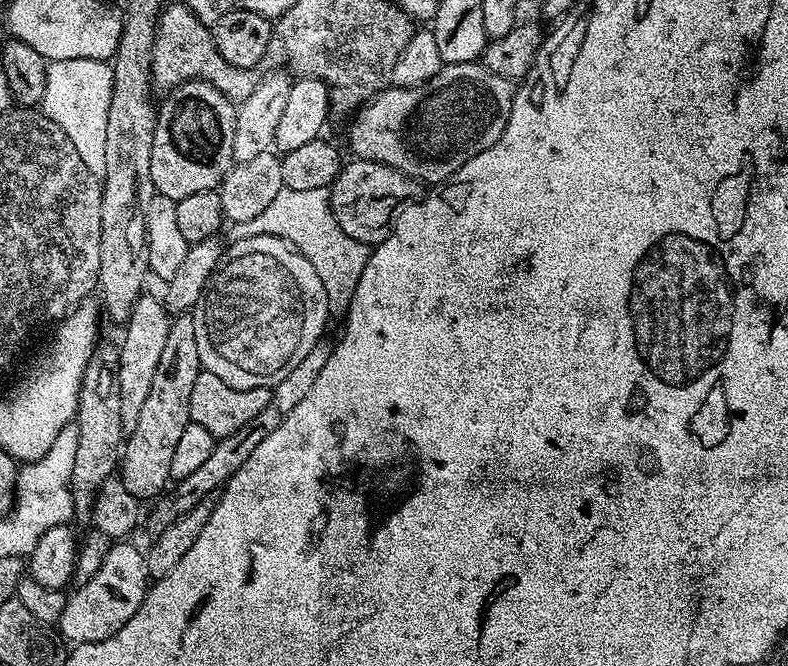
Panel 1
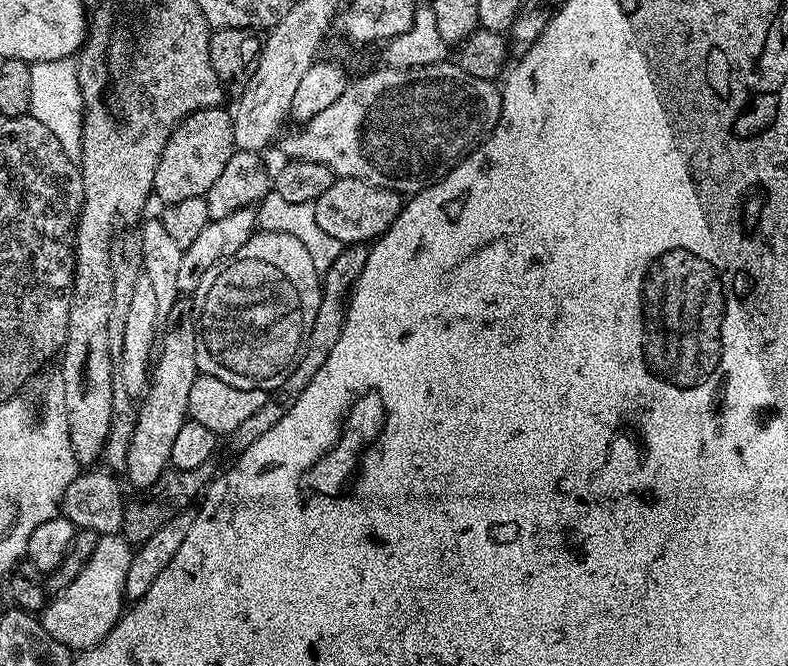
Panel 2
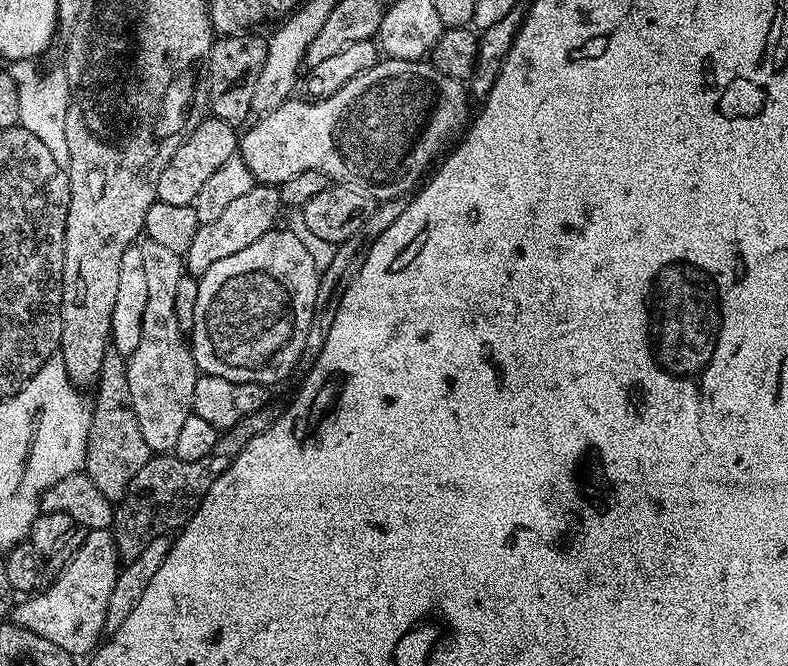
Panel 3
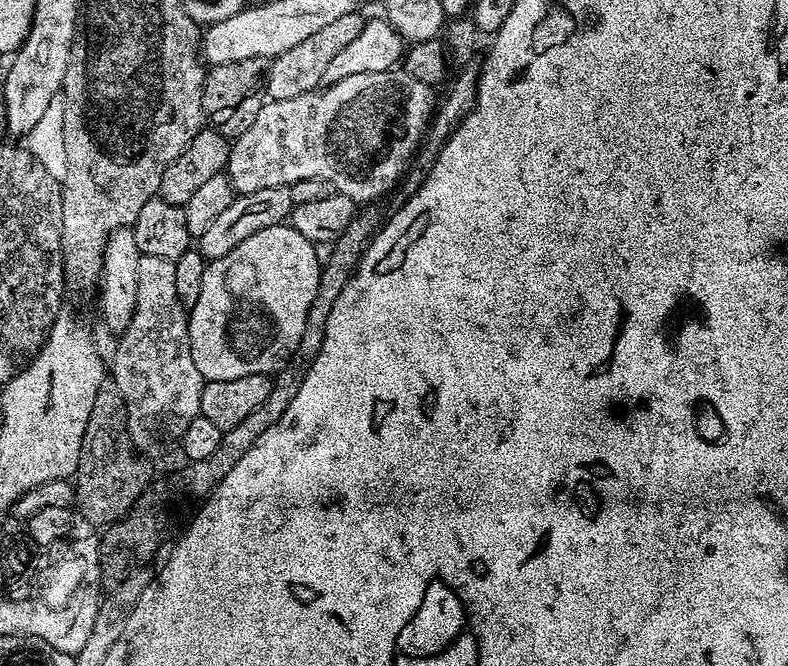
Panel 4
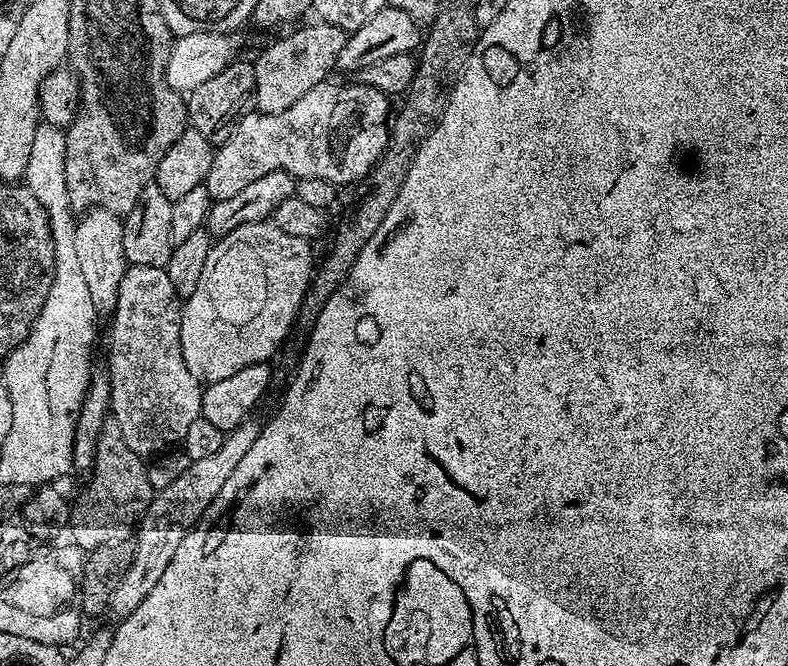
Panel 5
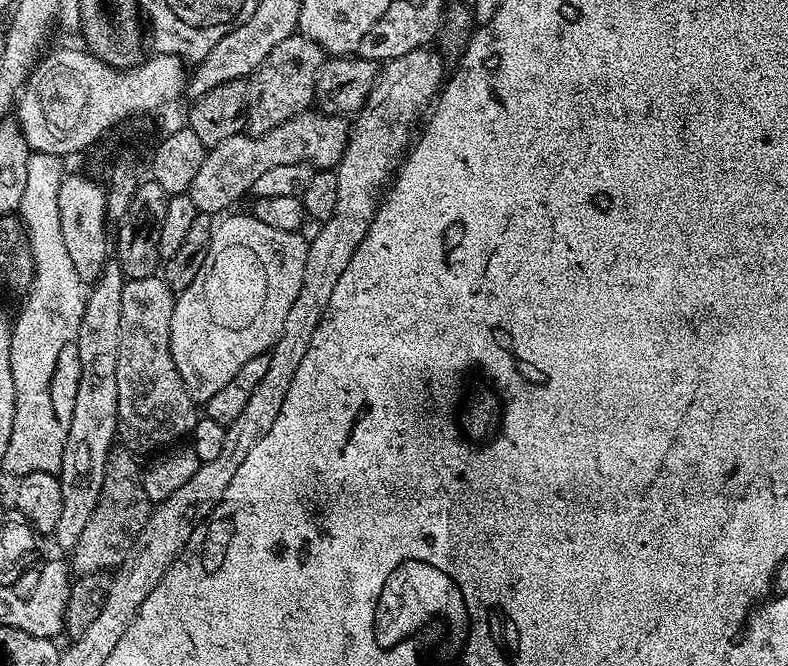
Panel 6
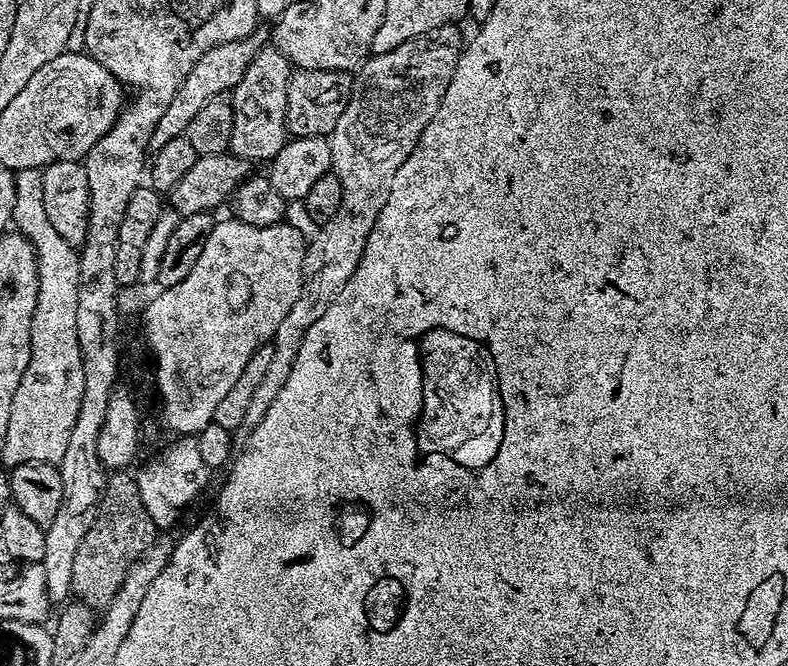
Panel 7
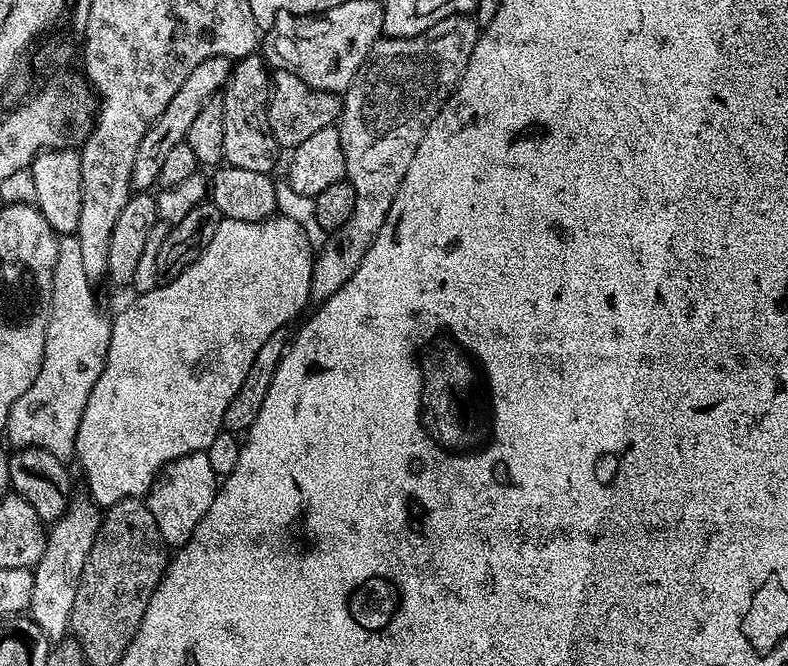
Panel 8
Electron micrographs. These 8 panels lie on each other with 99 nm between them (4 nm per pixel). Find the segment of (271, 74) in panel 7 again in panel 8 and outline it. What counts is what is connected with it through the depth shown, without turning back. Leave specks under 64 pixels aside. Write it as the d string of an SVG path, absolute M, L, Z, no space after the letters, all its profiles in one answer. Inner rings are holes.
M263 55L241 56L233 63L232 75L222 89L222 150L223 163L238 170L271 173L276 164L278 145L268 133L268 93L270 68Z

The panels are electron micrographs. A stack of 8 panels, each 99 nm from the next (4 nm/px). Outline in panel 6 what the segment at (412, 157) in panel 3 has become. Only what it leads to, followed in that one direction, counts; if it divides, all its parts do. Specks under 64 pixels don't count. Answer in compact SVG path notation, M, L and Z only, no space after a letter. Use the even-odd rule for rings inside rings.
M305 110L261 136L237 134L207 149L202 167L198 169L194 182L190 182L187 190L197 213L227 213L231 209L228 207L238 203L244 192L252 192L254 182L258 182L260 175L266 174L270 166L306 163L316 170L335 169L348 145L349 129L340 120L343 119L336 114Z

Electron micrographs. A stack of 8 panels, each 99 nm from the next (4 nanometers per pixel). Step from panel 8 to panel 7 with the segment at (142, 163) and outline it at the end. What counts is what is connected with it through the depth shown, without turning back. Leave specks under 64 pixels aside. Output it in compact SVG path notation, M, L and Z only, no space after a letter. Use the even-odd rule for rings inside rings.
M257 30L241 40L222 42L218 46L206 50L206 54L202 54L202 58L198 58L198 62L194 62L194 70L190 70L190 74L186 74L182 86L178 86L178 94L174 94L174 102L170 102L170 107L162 113L162 119L158 122L158 126L154 126L154 134L150 136L148 143L149 149L153 153L162 150L162 146L166 146L166 142L170 142L170 138L185 135L190 122L198 115L198 110L202 110L202 106L206 106L206 102L210 102L210 98L231 93L232 89L238 86L238 82L242 82L242 74L246 74L250 62L254 62L254 58L260 53L261 48L265 47L266 40L264 40L262 32Z

